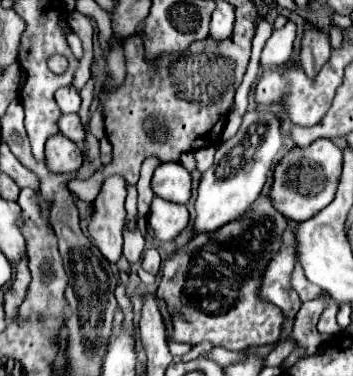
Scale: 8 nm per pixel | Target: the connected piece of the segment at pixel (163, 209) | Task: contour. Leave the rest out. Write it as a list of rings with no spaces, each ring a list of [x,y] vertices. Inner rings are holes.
[[[159,196],[151,202],[151,212],[147,216],[149,234],[161,242],[169,242],[179,236],[181,230],[189,224],[189,212],[185,206],[167,202]]]

